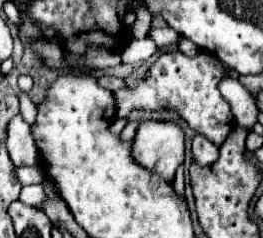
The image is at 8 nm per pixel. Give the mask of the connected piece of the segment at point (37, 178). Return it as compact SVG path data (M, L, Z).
M40 166L31 167L17 167L16 168L17 178L23 185L40 184L44 179L45 173L43 173Z

